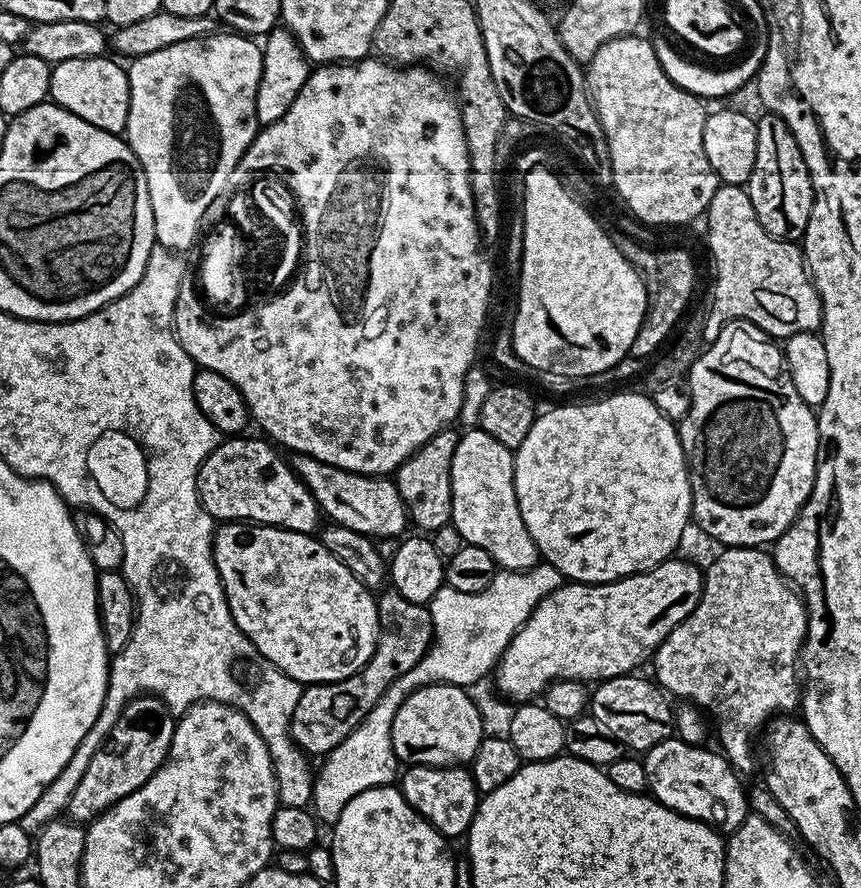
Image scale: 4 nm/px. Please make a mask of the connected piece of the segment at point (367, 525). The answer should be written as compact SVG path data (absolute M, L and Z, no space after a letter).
M301 452L291 457L290 463L294 474L306 486L306 490L310 490L321 513L331 523L341 524L371 538L399 537L400 531L409 527L408 511L404 509L402 498L391 479L354 474L350 470L330 466L330 462L318 462L318 458Z

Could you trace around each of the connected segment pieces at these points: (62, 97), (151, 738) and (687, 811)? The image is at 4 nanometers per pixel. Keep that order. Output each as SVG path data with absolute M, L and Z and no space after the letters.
M107 55L91 56L53 64L48 95L51 103L70 110L70 114L78 114L78 118L90 122L90 126L120 134L128 126L130 86L127 71L108 59Z
M145 694L130 700L118 722L114 722L108 737L94 754L94 758L90 758L86 774L82 774L78 786L74 786L74 794L70 794L66 809L67 819L87 826L98 819L106 809L122 802L122 798L146 786L146 782L154 778L156 771L168 758L176 721L174 713L157 696Z
M673 738L658 742L658 746L643 753L644 779L649 793L667 808L678 814L715 826L721 833L731 834L747 821L750 815L750 800L736 777L736 772L708 746L687 744Z

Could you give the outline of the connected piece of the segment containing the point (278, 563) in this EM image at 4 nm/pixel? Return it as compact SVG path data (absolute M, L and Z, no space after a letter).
M224 522L215 529L212 537L212 557L220 575L220 581L226 594L226 602L230 606L230 614L234 622L244 631L248 641L255 646L257 653L265 656L267 663L280 669L291 680L296 680L302 686L310 684L329 684L335 680L354 674L374 654L376 644L382 631L380 626L380 606L373 589L368 588L328 549L320 544L315 535L307 532L291 532L285 528L274 528L271 524L254 524L251 522Z

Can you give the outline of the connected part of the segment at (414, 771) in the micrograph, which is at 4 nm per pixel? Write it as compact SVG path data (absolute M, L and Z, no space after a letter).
M413 764L403 769L398 780L398 787L406 802L423 820L428 820L445 838L463 837L482 799L476 790L476 783L467 767L431 768Z

